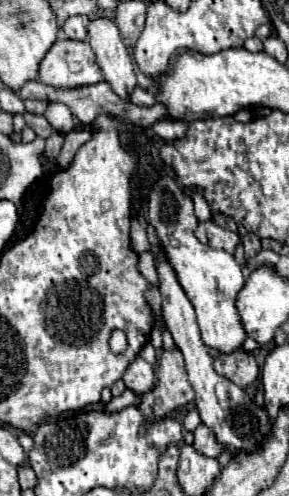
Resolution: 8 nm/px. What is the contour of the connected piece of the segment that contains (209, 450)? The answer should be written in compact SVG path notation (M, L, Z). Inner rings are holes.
M200 425L194 431L194 449L204 457L218 457L222 453L220 445L216 445L216 439L212 437L212 431L206 425Z

